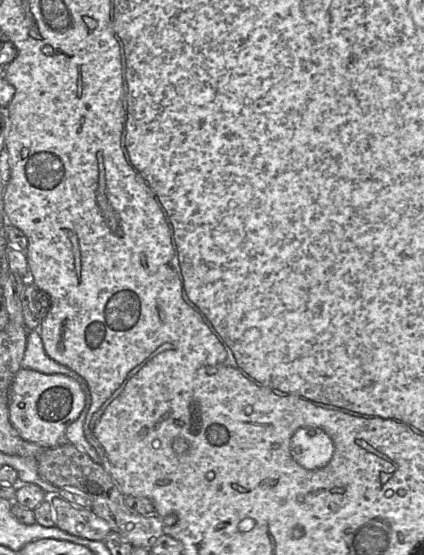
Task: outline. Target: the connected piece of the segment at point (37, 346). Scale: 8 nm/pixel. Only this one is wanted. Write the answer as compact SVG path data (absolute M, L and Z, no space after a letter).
M37 330L28 332L27 344L21 368L38 371L44 374L63 374L80 383L83 379L70 368L51 359L45 352L41 336Z

